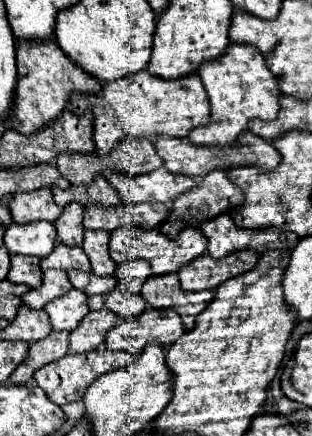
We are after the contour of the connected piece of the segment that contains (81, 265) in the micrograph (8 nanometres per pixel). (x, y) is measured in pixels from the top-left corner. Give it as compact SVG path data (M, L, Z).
M57 243L53 253L45 259L41 259L41 269L77 269L77 271L91 271L89 259L81 247L67 247L63 243Z

